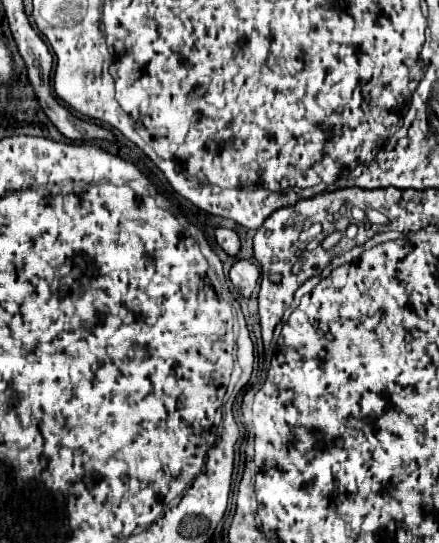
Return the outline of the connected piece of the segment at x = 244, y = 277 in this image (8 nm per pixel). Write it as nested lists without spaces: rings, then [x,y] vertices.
[[[235,260],[229,276],[231,276],[233,286],[239,290],[239,294],[243,298],[249,298],[251,292],[255,290],[255,286],[257,286],[259,268],[255,264],[251,264],[249,260]]]

